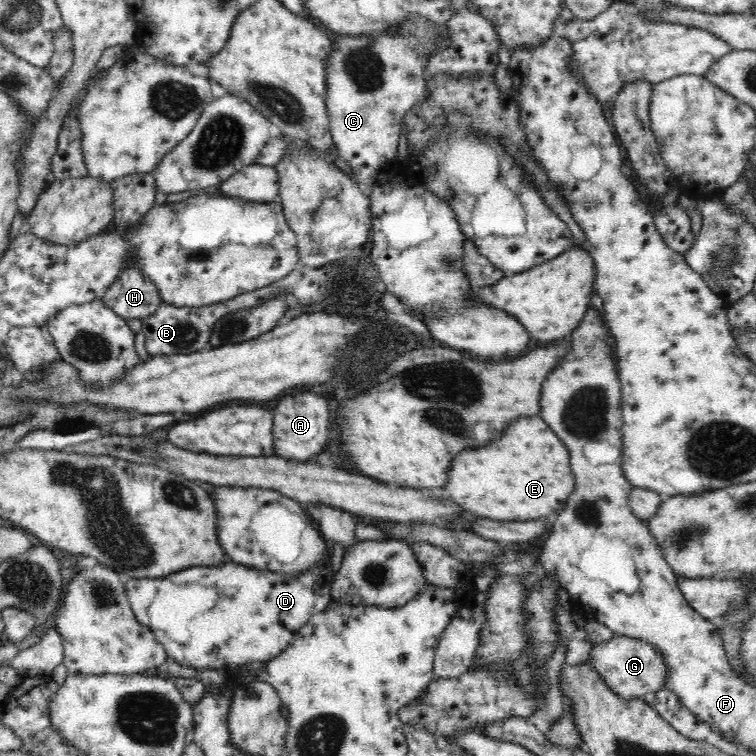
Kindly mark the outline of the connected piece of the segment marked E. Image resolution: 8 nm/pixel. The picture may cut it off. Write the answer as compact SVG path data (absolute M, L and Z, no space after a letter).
M540 416L520 418L504 428L502 436L488 446L462 450L448 470L448 484L444 490L450 492L450 498L462 508L492 520L536 520L542 516L550 516L558 512L562 502L574 488L574 476L570 472L570 454L566 446L562 446L560 438L542 422Z

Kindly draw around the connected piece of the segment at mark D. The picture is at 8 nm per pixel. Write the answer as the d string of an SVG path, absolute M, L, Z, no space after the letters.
M327 550L326 558L322 558L314 570L302 570L302 574L278 574L246 568L229 560L220 566L194 566L184 572L170 574L168 580L174 584L198 582L202 586L212 586L217 592L217 601L202 618L190 622L190 644L176 643L162 630L151 633L162 643L167 657L184 667L226 671L252 662L267 663L294 642L294 634L310 620L312 614L326 610L331 603L330 588L335 578L331 556L332 551Z

